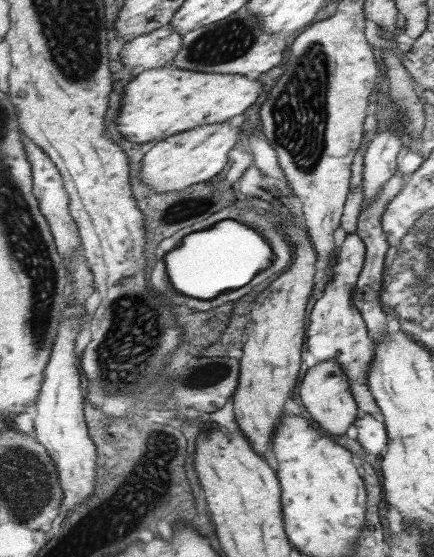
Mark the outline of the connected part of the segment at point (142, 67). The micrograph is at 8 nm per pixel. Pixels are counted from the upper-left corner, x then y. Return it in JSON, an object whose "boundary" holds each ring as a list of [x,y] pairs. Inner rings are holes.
{"boundary":[[[171,25],[163,26],[150,34],[139,36],[123,46],[120,60],[131,67],[136,77],[146,70],[161,68],[173,62],[183,47],[184,35]]]}

